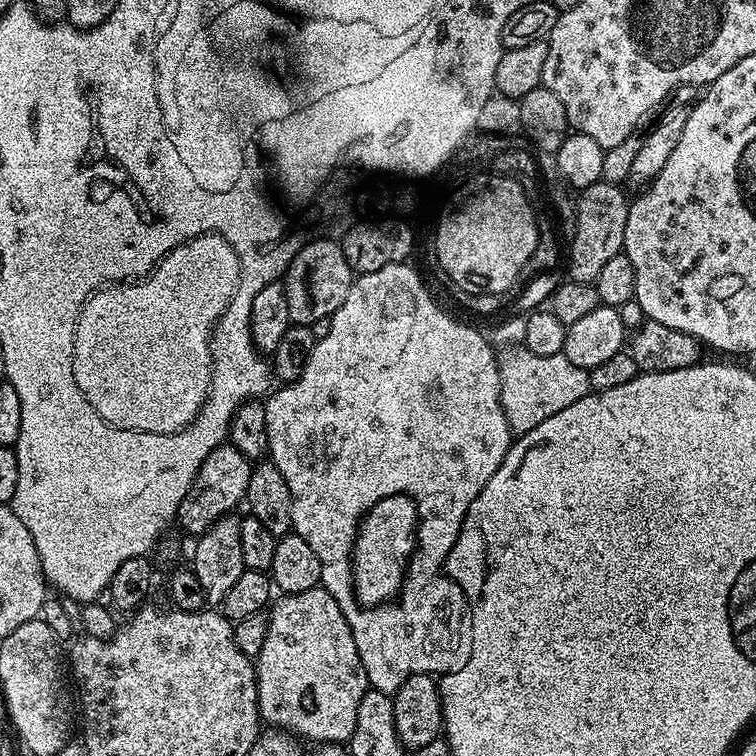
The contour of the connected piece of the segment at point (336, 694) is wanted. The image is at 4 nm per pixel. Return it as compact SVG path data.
M317 586L299 592L298 594L284 594L271 605L268 612L268 629L266 630L266 642L262 645L262 650L254 657L256 665L256 685L258 686L258 710L261 721L265 725L276 730L287 730L295 734L301 741L313 740L313 745L322 744L342 744L347 745L349 738L354 734L354 722L358 720L358 702L362 702L364 695L370 691L370 685L366 678L366 670L362 666L362 658L358 658L358 646L354 646L354 638L350 634L350 626L338 610L338 602L322 586Z

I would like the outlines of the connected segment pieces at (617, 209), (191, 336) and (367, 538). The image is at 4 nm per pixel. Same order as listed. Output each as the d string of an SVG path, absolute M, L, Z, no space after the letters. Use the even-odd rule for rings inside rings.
M598 183L589 188L583 189L579 193L576 200L576 225L574 226L574 234L570 238L572 244L566 248L566 264L568 260L567 279L574 282L593 283L598 278L598 274L602 274L602 270L606 267L606 262L610 262L610 258L621 255L624 251L624 235L626 234L626 218L628 217L629 197L624 197L625 189L619 184Z
M207 232L205 236L187 240L185 244L179 244L174 250L167 252L147 276L135 282L117 282L93 292L82 306L80 317L76 319L76 333L72 343L74 382L78 382L78 390L82 390L88 405L112 428L121 431L142 432L149 436L167 436L184 431L196 419L208 397L212 381L212 331L235 298L239 284L240 259L235 249L230 246L230 242L226 242L226 238Z
M406 495L380 499L360 521L352 548L352 578L360 604L387 603L400 590L416 545L416 504Z

